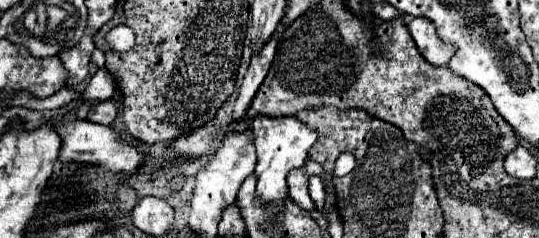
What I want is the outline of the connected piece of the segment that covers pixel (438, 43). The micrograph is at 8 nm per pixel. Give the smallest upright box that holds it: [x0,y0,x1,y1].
[407,19,455,67]

